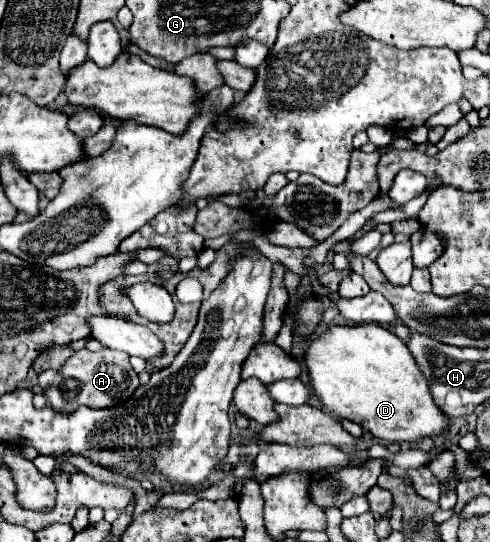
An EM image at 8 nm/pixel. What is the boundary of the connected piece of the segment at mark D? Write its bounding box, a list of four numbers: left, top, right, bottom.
[304,323,448,443]

